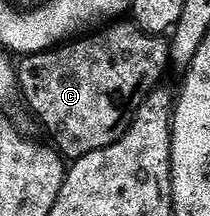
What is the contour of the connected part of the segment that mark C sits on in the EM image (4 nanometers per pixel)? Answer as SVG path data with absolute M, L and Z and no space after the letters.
M117 21L84 37L74 38L64 45L54 47L52 51L26 55L17 67L20 94L23 99L25 95L26 105L33 110L34 117L49 130L56 150L66 160L79 160L87 153L107 149L120 141L128 131L141 102L160 84L157 82L160 81L165 66L170 66L169 43L161 40L164 38L141 30L132 21L121 22L125 21Z

